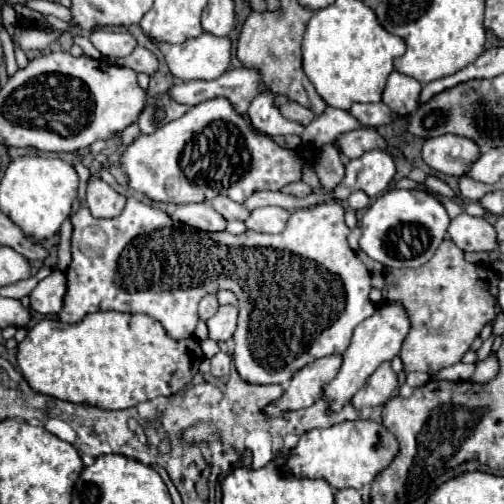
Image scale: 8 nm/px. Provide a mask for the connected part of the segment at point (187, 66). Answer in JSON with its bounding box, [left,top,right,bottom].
[157,33,231,81]

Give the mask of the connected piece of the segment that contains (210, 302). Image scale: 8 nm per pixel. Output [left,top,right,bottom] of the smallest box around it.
[199,295,217,321]

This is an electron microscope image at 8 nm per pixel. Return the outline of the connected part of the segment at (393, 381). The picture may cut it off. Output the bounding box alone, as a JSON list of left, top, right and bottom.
[351,361,397,409]

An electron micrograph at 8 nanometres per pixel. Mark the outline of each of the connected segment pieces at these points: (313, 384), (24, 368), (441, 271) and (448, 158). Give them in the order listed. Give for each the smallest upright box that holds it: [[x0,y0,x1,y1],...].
[[263,355,341,417],[17,311,203,411],[385,239,501,373],[423,135,479,177]]

